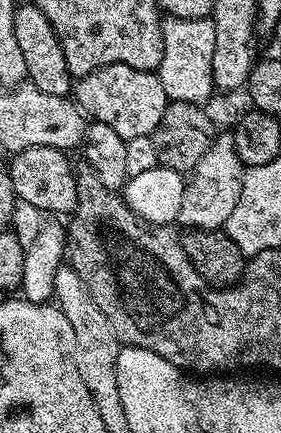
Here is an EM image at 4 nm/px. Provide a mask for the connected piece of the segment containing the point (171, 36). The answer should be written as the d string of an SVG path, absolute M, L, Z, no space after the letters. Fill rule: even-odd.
M163 19L163 56L157 72L168 100L177 103L206 104L211 91L216 90L213 81L213 49L217 45L217 33L213 21L206 19Z

